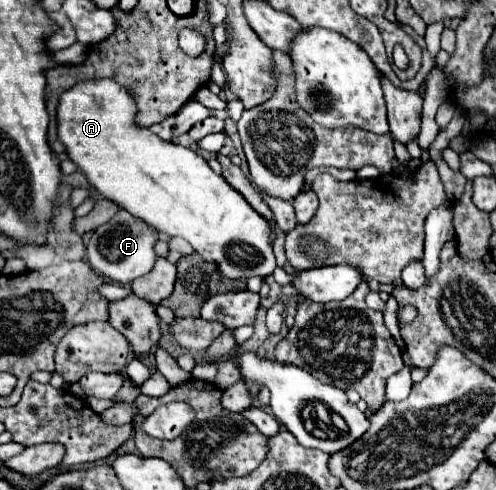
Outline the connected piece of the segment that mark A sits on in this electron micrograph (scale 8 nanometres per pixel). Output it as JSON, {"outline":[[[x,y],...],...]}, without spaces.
{"outline":[[[94,78],[92,82],[80,82],[66,90],[58,102],[58,140],[64,144],[68,158],[82,170],[90,186],[106,200],[118,204],[134,218],[146,222],[156,232],[166,236],[180,236],[194,246],[204,260],[214,262],[226,278],[250,278],[270,276],[276,268],[272,250],[272,226],[256,214],[244,196],[232,188],[222,176],[214,174],[208,162],[194,150],[162,140],[150,128],[136,126],[136,100],[128,90],[110,78]]]}

